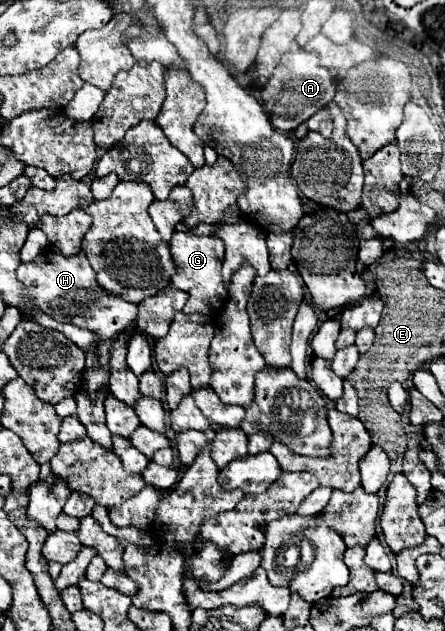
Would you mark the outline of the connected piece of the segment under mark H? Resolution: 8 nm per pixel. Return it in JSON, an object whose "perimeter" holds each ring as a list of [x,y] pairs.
{"perimeter":[[[45,252],[35,260],[21,264],[21,268],[17,268],[17,278],[25,284],[33,306],[41,308],[41,312],[59,322],[87,328],[101,336],[101,340],[117,338],[137,320],[137,304],[129,304],[121,296],[105,292],[105,288],[97,284],[95,272],[83,252],[77,252],[69,258],[57,252]]]}

